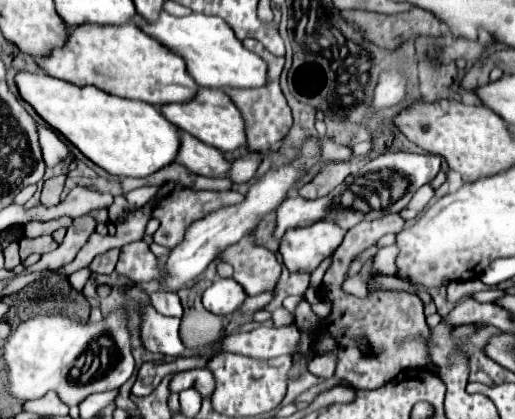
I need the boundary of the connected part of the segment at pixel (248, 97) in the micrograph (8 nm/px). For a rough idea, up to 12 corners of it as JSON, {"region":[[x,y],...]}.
{"region":[[278,82],[228,92],[246,120],[250,150],[280,144],[292,114]]}

